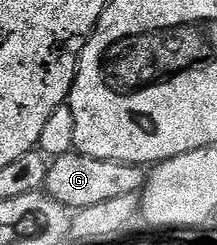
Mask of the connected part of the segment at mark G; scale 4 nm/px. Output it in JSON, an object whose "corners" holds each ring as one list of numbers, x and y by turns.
{"corners":[[73,150,53,156,46,169,44,191,64,208,81,209,92,205,104,205,104,201,126,201,129,200,129,195,137,196,146,186,147,174,147,168,136,163,100,161,96,157,88,157]]}

